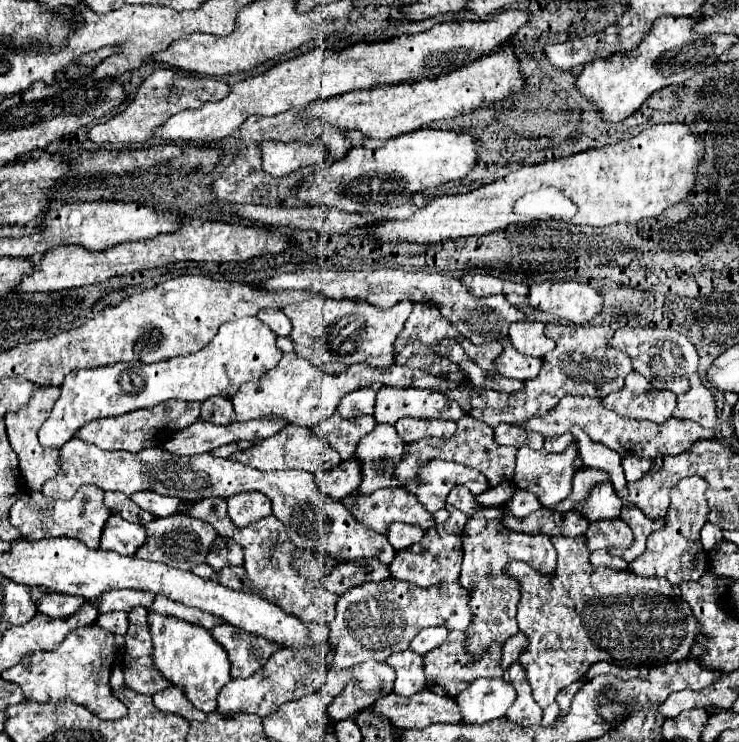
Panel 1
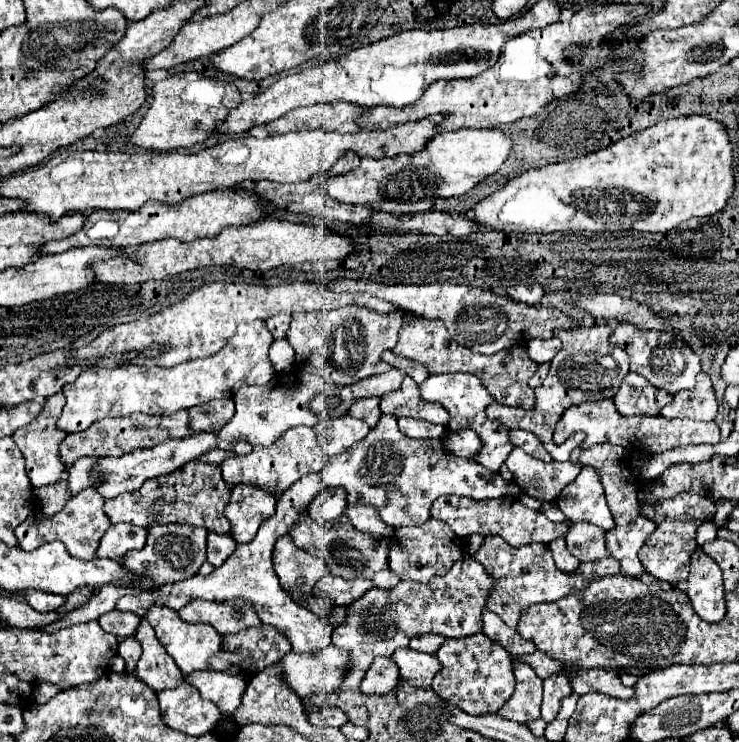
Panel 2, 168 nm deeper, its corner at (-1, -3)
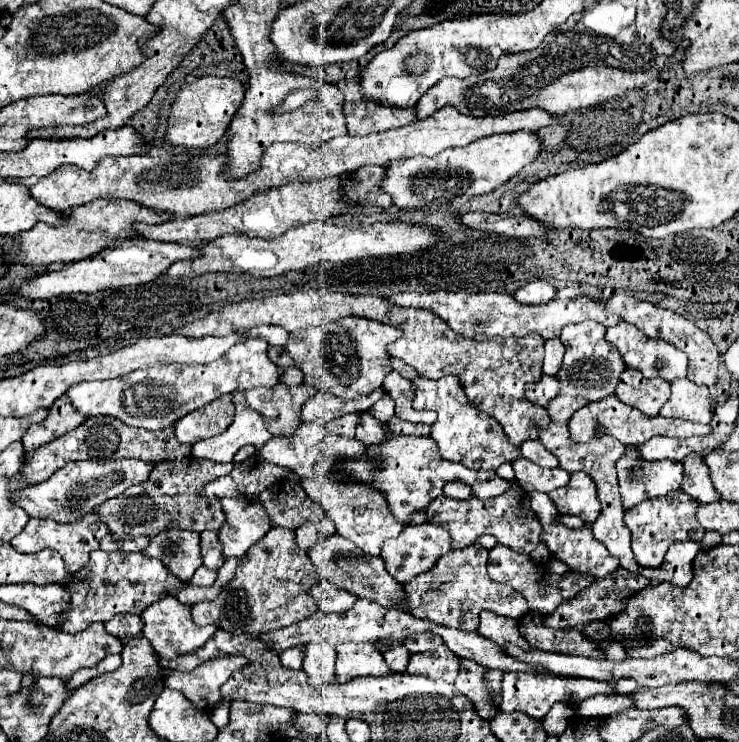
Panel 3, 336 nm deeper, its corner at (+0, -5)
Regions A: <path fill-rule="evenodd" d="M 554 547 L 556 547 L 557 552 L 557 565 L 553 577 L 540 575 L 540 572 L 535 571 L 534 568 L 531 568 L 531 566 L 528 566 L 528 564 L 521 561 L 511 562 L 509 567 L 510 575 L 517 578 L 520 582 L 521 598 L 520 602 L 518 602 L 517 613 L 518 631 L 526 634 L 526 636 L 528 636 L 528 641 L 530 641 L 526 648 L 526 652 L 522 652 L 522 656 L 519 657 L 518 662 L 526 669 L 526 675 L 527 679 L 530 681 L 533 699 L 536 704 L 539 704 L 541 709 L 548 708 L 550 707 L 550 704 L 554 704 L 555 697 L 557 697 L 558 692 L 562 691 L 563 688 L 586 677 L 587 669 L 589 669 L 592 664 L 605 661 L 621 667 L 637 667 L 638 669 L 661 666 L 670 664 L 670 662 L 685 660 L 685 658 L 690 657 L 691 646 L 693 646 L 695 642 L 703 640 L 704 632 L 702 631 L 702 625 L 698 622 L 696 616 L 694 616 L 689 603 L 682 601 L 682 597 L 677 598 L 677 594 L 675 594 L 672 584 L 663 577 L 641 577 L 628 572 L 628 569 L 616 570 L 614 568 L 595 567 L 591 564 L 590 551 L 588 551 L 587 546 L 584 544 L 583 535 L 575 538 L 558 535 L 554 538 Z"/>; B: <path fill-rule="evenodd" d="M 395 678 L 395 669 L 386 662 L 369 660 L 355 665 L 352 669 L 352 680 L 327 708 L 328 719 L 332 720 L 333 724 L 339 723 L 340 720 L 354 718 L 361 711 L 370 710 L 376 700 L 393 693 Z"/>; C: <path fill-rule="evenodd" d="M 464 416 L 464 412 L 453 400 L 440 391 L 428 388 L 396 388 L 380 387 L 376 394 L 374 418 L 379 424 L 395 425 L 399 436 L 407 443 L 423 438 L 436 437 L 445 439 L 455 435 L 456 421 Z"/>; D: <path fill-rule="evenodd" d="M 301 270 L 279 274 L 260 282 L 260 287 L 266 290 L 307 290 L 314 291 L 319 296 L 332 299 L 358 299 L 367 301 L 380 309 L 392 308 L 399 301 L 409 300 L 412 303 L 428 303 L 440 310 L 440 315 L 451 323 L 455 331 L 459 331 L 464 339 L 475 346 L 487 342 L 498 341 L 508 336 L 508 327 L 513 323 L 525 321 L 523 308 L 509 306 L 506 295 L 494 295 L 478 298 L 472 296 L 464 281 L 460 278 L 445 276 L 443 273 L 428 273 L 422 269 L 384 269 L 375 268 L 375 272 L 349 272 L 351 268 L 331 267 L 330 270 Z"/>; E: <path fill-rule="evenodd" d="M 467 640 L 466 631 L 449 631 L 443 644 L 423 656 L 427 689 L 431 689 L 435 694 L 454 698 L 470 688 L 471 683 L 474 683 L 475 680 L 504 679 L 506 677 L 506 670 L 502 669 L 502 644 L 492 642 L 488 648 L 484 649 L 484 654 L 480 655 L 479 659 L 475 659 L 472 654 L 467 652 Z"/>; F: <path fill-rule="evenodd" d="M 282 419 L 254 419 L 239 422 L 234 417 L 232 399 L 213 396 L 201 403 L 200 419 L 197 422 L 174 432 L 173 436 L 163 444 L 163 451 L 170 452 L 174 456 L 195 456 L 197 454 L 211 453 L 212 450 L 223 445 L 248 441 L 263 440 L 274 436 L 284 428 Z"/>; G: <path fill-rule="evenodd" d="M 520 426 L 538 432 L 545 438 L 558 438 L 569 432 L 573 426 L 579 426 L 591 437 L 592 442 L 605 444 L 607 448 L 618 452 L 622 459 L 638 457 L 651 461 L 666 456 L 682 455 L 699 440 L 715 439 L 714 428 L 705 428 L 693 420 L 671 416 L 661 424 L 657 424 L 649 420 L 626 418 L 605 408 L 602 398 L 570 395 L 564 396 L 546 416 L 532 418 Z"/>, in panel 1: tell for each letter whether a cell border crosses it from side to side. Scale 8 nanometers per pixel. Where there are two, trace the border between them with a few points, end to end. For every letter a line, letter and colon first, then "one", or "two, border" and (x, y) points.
A: one
B: one
C: two, border (455, 422), (437, 418), (406, 416), (401, 417), (395, 424)
D: one
E: one
F: two, border (200, 419), (218, 424), (225, 424), (234, 420)
G: one

